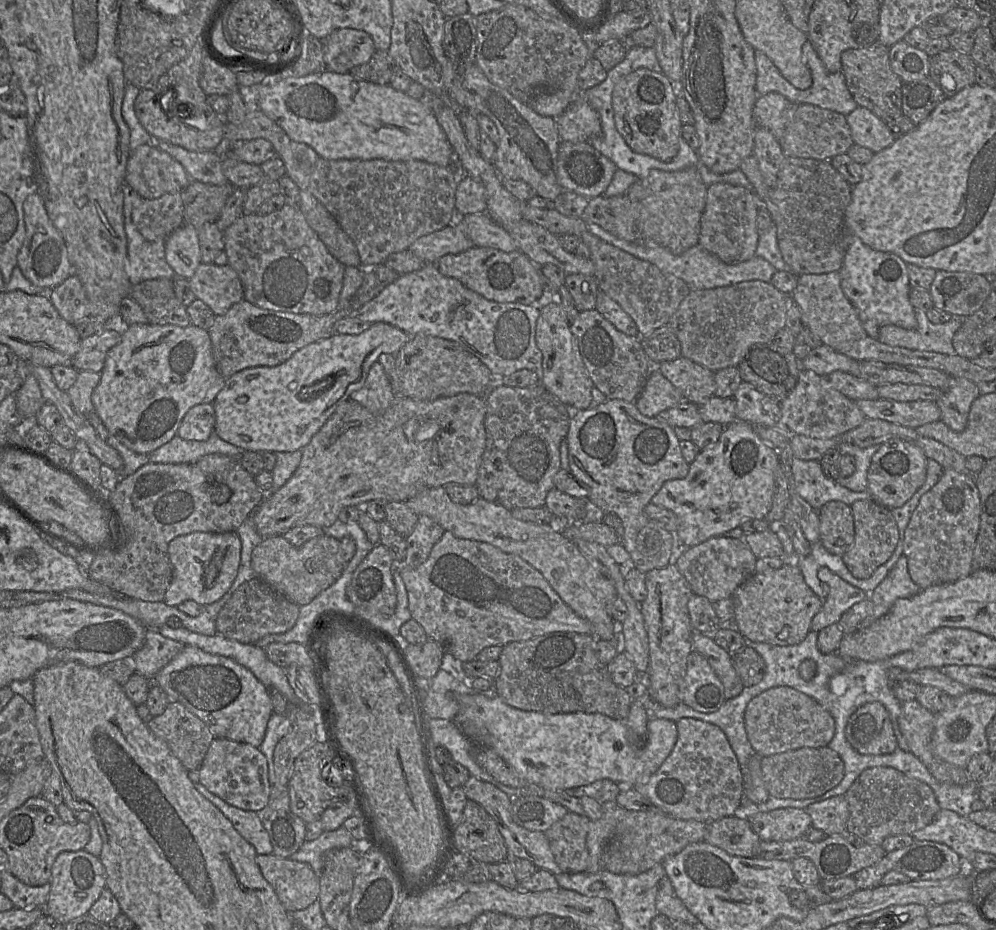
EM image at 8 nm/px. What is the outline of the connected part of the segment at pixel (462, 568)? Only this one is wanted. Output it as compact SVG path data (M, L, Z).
M445 531L440 540L432 547L427 560L419 567L412 569L405 562L398 562L397 570L403 580L408 596L408 609L412 619L419 623L424 629L428 639L439 643L444 647L445 651L453 656L455 660L460 662L469 662L475 660L476 656L484 648L490 646L504 646L514 641L525 641L537 636L542 636L551 632L577 632L592 635L592 626L584 618L576 614L569 606L567 606L556 591L550 586L540 571L534 568L527 561L515 554L506 553L499 548L482 541L457 538L451 532Z

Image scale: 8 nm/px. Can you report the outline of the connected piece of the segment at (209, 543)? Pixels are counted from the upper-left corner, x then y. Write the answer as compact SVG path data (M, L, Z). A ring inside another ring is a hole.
M235 531L226 533L191 532L169 542L168 556L172 565L172 580L163 602L168 606L192 600L210 605L219 600L237 576L241 557L241 540Z

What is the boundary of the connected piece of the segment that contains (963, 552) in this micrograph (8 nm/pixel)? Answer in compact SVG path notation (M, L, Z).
M943 469L943 474L939 479L939 481L920 498L918 505L913 511L904 532L903 554L907 558L908 572L912 581L922 590L933 585L952 583L971 574L973 551L975 547L977 534L979 531L979 525L980 525L980 498L975 483L975 475L972 475L970 473L967 474L958 473L952 469Z

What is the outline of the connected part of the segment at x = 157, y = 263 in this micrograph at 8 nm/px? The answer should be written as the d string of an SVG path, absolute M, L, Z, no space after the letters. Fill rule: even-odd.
M125 181L122 184L124 194L124 229L127 236L127 258L125 272L131 285L157 278L175 279L175 272L165 259L165 240L146 240L132 222L132 210L142 197Z

